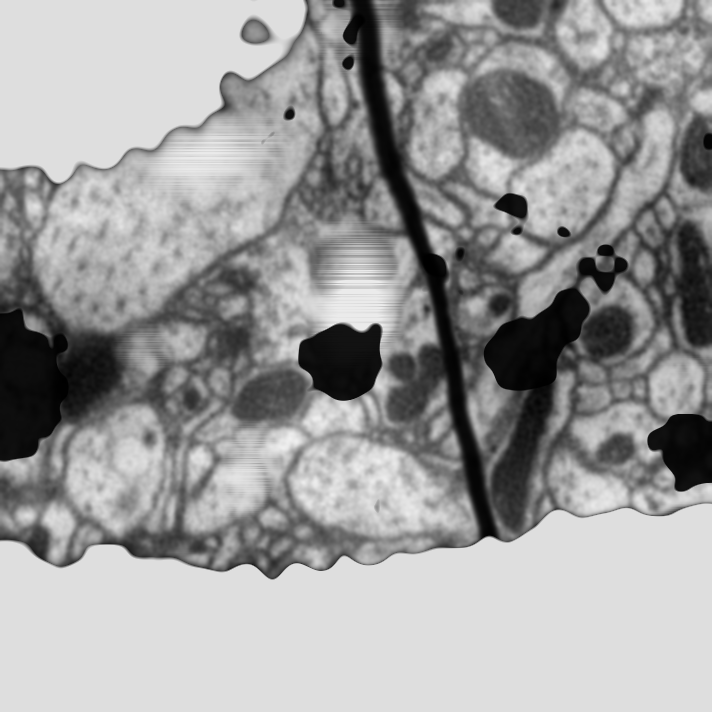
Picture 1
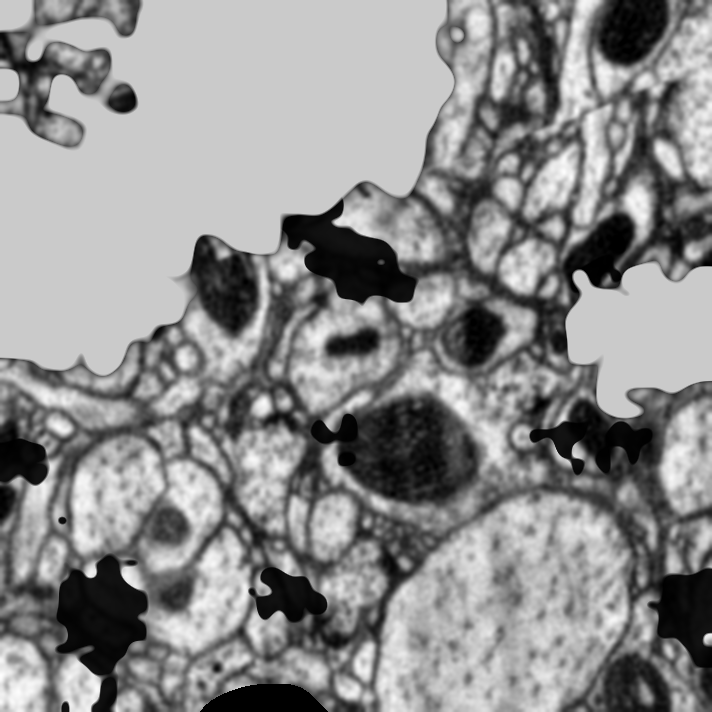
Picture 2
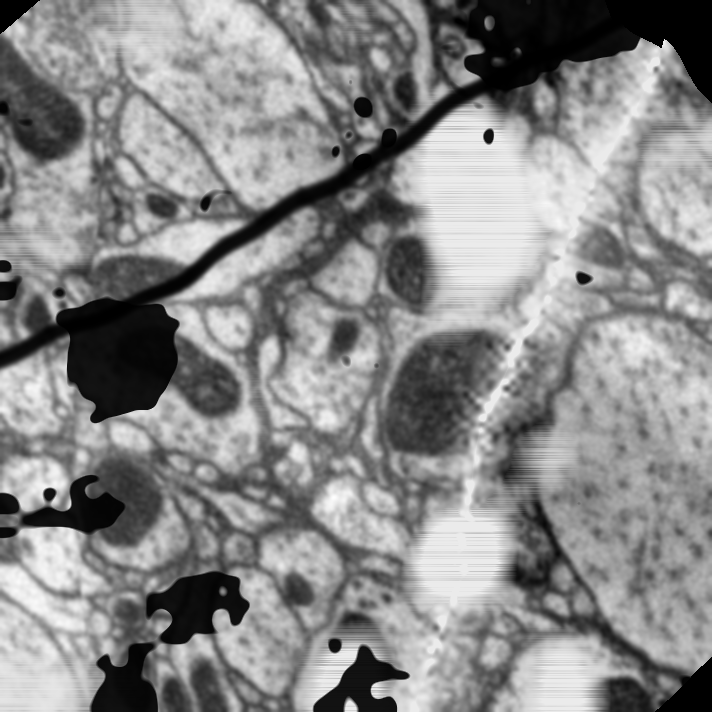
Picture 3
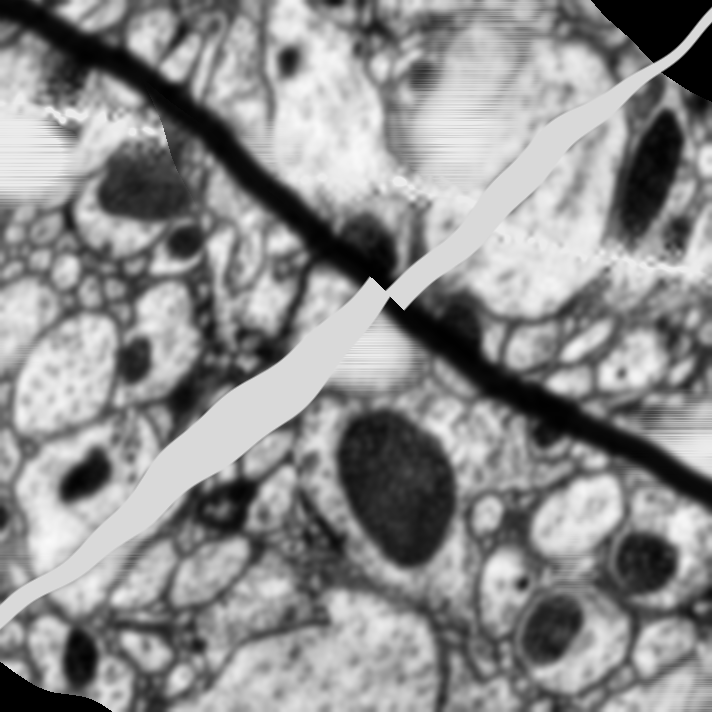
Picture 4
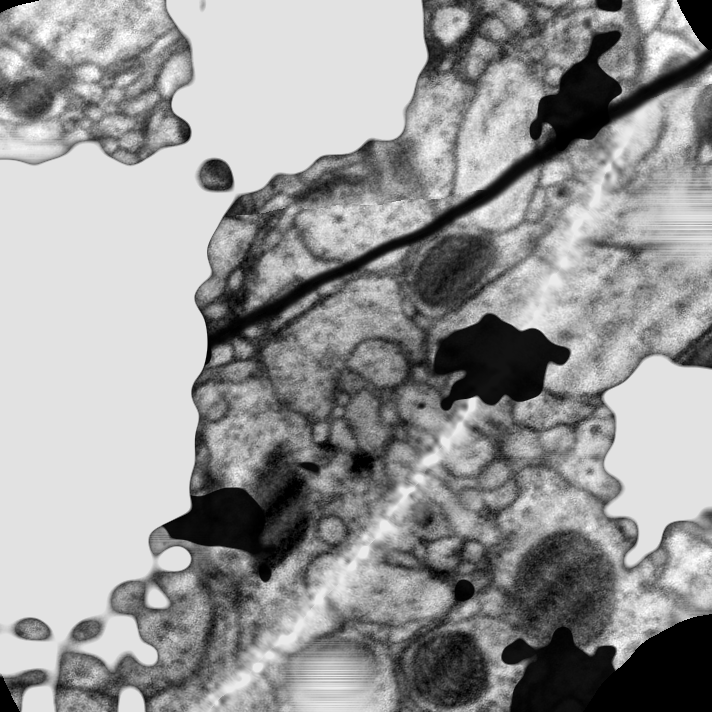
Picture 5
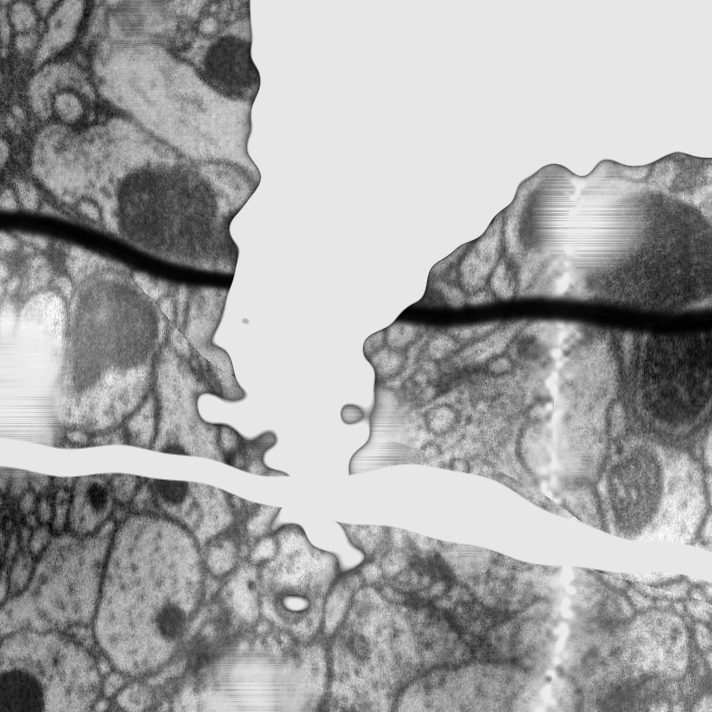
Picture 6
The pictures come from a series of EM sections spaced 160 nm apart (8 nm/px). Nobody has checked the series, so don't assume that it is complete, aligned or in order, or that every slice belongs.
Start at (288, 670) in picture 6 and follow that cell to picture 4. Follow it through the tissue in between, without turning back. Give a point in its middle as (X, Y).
(210, 568)

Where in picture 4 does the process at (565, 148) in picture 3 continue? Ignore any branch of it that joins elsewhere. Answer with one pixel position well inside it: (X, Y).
(576, 518)

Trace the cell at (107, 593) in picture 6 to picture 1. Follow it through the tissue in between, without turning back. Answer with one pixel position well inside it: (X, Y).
(554, 199)

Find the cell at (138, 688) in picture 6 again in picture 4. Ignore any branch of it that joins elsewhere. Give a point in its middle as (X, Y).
(4, 460)

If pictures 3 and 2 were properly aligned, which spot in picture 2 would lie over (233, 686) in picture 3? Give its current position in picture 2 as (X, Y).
(63, 536)

